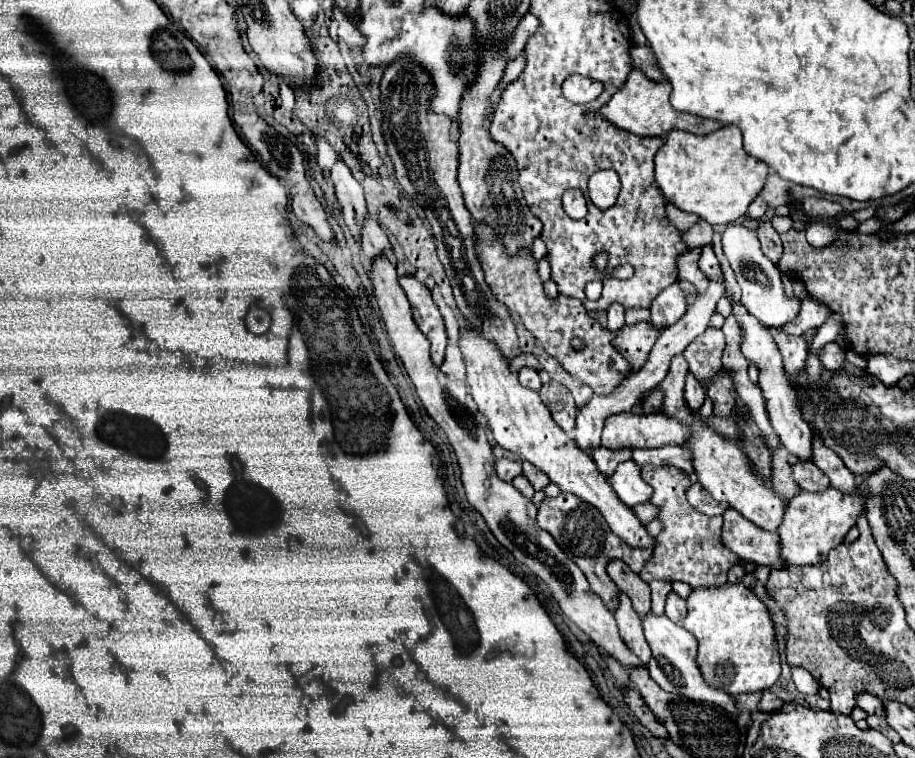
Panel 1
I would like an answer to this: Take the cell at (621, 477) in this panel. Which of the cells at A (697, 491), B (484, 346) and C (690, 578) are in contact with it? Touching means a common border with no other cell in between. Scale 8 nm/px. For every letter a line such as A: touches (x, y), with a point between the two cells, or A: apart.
A: apart
B: touches (616, 494)
C: touches (647, 483)

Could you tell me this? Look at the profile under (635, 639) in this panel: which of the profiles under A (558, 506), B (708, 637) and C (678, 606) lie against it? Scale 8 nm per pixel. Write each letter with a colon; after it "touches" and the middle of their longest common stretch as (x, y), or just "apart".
A: touches (618, 602)
B: apart
C: apart

